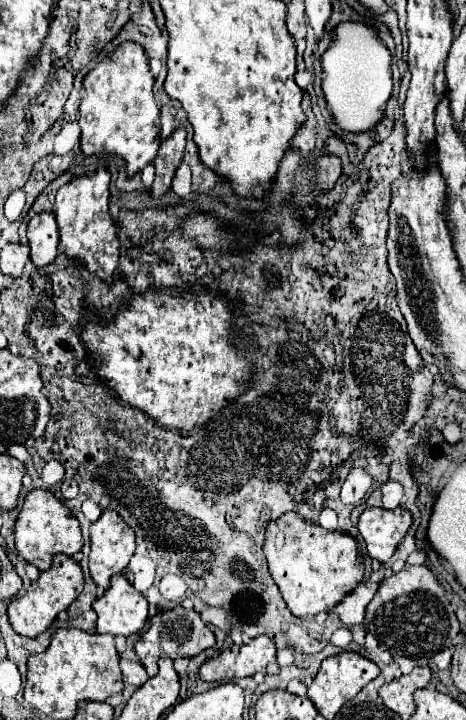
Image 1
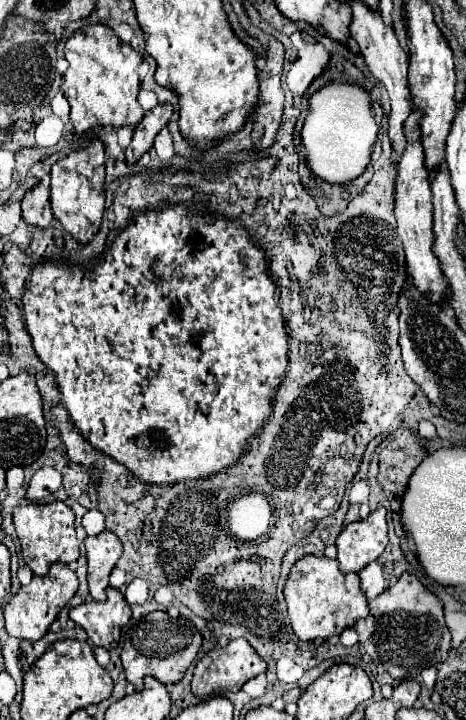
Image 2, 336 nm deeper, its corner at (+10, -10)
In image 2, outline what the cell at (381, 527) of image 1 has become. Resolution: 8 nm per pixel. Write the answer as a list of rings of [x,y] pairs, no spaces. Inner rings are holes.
[[[386,508],[370,512],[368,518],[348,524],[336,538],[338,564],[344,574],[360,572],[372,560],[378,560],[388,544]]]

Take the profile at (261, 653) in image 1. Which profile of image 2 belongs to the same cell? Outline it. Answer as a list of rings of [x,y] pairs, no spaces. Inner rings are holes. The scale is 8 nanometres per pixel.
[[[236,638],[236,640],[230,640],[222,648],[214,648],[206,652],[204,658],[198,660],[194,668],[194,678],[192,678],[192,692],[198,698],[216,696],[222,692],[238,692],[244,682],[248,682],[250,678],[262,672],[266,672],[266,662],[258,656],[258,652],[244,638]]]

